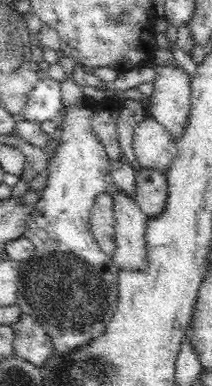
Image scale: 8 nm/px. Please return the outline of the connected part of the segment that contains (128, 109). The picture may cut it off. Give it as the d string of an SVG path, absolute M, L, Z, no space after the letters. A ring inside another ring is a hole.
M132 98L122 99L123 108L117 118L117 136L119 139L119 147L125 159L131 163L133 169L137 171L141 166L135 158L132 147L132 137L134 128L148 117L146 105Z

